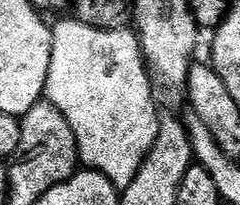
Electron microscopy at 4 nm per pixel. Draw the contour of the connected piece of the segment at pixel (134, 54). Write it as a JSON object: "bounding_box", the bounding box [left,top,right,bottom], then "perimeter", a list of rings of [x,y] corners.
{"bounding_box":[45,25,160,189],"perimeter":[[[91,25],[73,26],[53,28],[52,61],[46,78],[45,98],[56,109],[60,109],[68,125],[72,125],[79,160],[89,170],[108,177],[114,187],[124,189],[132,185],[136,173],[158,141],[160,110],[154,104],[152,78],[142,57],[138,36],[133,30],[106,31]]]}

